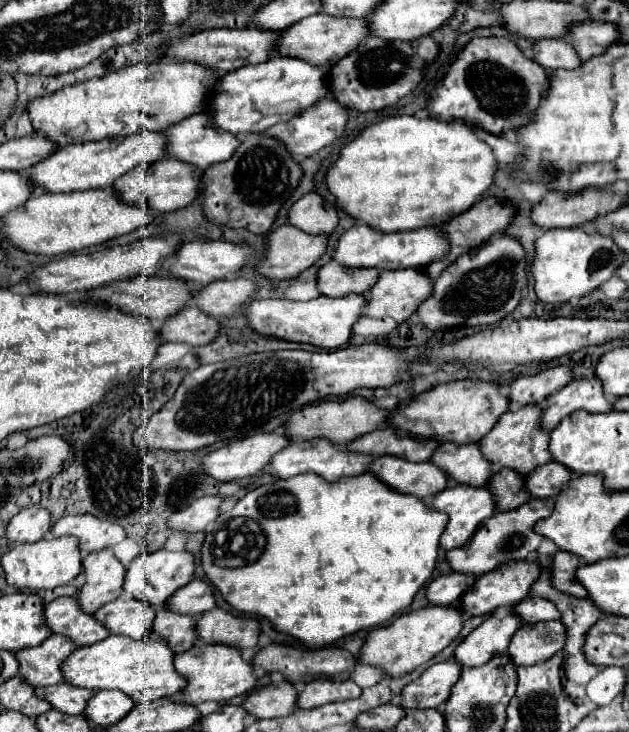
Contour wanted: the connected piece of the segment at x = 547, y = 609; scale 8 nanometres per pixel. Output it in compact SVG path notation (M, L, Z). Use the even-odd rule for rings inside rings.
M529 596L523 602L519 602L515 606L515 612L527 622L545 622L545 620L559 620L561 612L555 608L555 604L547 598L539 598L539 596Z

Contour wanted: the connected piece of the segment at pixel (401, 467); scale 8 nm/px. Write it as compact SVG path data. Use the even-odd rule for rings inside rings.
M399 456L375 458L369 472L393 490L413 494L425 502L449 486L449 476L433 462L409 462Z

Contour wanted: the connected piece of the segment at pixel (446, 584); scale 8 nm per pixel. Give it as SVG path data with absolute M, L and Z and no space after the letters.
M451 572L435 578L427 588L427 598L439 606L449 606L457 602L473 584L477 576L475 574L461 574Z

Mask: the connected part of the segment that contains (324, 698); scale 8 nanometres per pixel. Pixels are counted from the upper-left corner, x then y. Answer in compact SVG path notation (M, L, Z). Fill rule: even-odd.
M317 678L307 682L299 690L297 706L299 708L317 708L329 702L339 702L339 700L349 700L349 698L359 698L361 688L353 680L345 682L335 682L327 678Z

